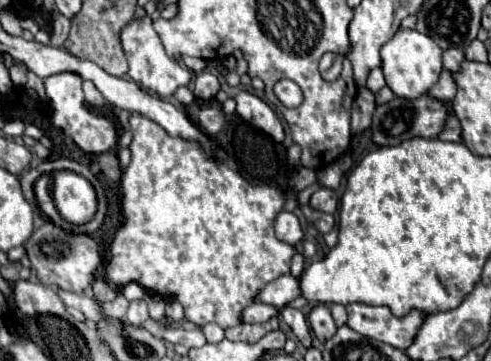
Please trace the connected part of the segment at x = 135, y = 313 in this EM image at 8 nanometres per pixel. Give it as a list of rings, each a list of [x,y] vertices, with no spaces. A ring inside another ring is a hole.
[[[143,300],[131,302],[125,318],[127,318],[127,322],[131,322],[133,326],[141,326],[141,324],[149,318],[149,314],[147,314],[147,304],[145,304]]]

